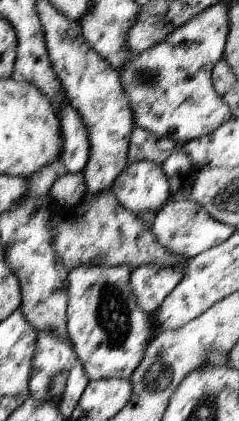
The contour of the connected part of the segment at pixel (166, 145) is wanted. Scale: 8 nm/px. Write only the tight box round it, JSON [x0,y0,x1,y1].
[127,119,178,165]

